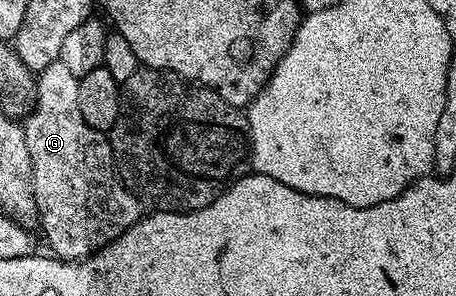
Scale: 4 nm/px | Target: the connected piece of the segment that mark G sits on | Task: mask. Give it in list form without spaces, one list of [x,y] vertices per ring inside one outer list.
[[[58,62],[38,72],[36,78],[35,107],[22,120],[25,141],[29,145],[29,158],[33,160],[33,193],[39,214],[37,225],[47,234],[50,254],[64,261],[88,258],[117,237],[124,235],[141,218],[141,204],[124,187],[111,156],[111,140],[104,132],[93,129],[81,117],[77,105],[79,76]]]

